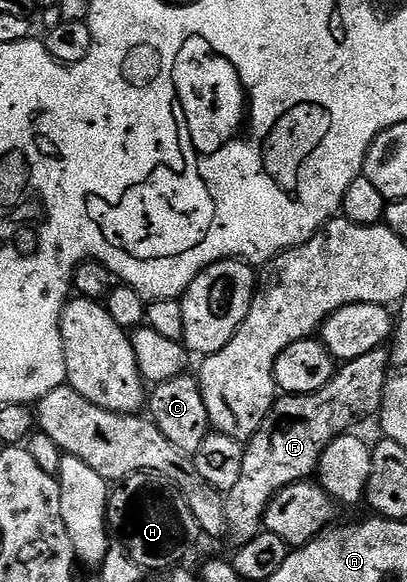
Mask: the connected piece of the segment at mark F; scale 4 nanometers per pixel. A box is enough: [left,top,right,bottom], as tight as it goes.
[223,346,391,541]

